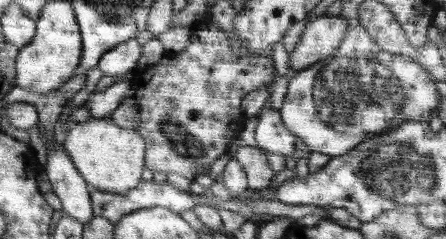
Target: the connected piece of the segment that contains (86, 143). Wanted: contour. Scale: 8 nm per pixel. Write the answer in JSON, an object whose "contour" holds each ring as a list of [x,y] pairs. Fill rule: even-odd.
{"contour":[[[91,119],[74,124],[65,145],[77,170],[90,188],[110,193],[127,193],[139,186],[143,172],[145,140],[134,130],[119,128],[111,119]]]}

